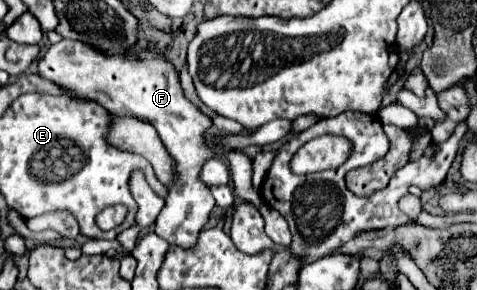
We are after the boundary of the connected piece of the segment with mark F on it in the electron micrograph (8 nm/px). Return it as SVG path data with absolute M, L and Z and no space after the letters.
M64 40L44 52L38 62L38 74L72 90L78 98L98 102L112 114L136 116L156 128L164 146L178 164L178 182L170 188L166 204L156 220L156 234L172 246L192 248L198 232L208 222L210 210L214 208L214 198L208 186L198 180L200 166L204 160L212 158L212 150L204 144L212 120L184 98L172 64L164 62L160 54L144 52L138 56L134 50L108 58L82 42Z

